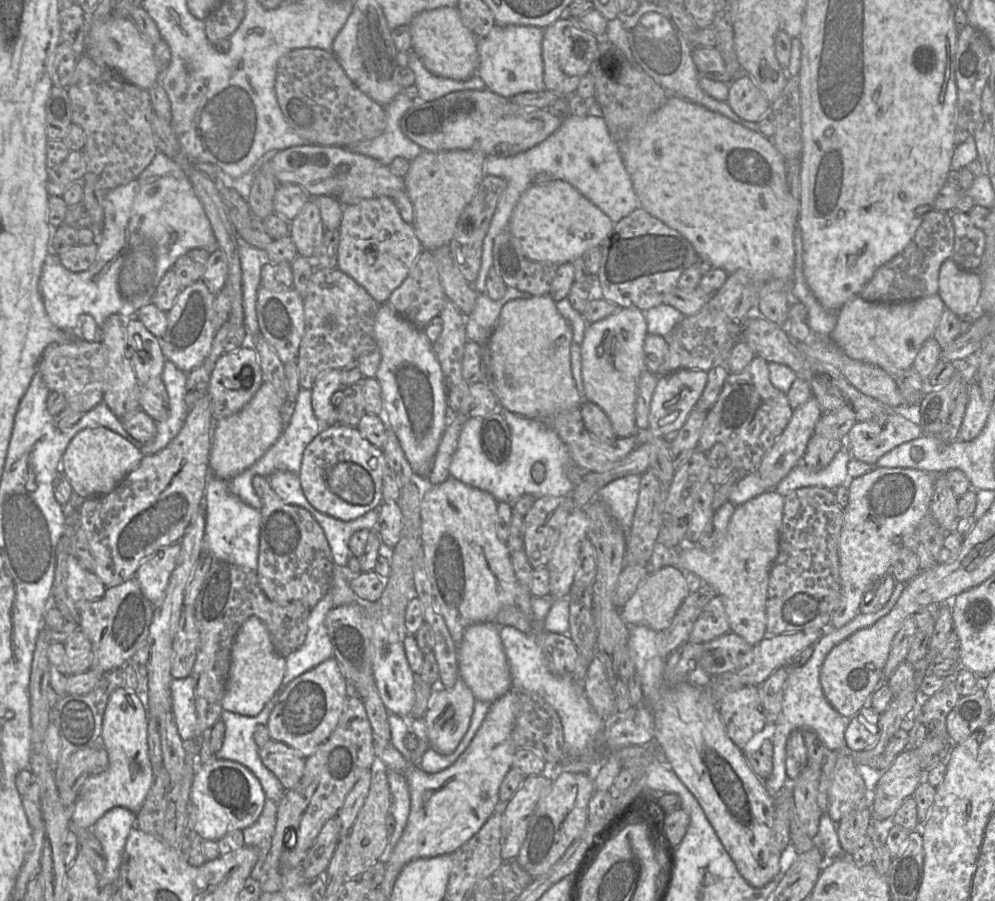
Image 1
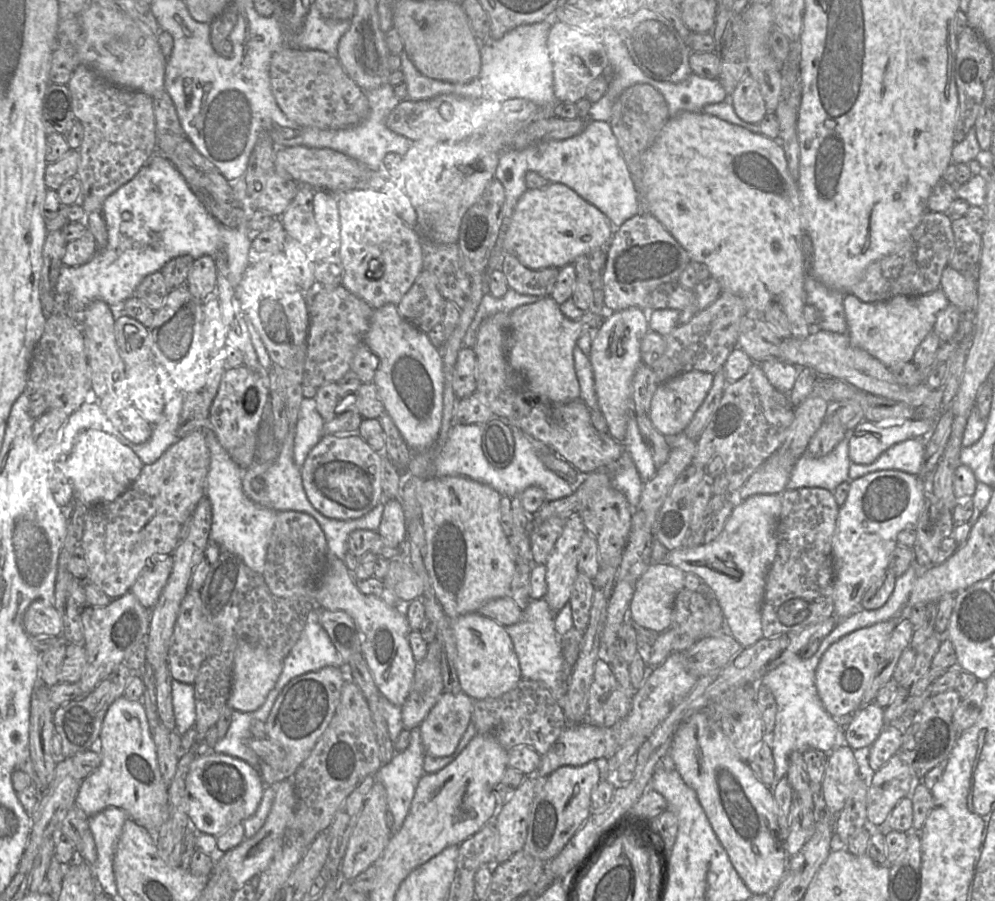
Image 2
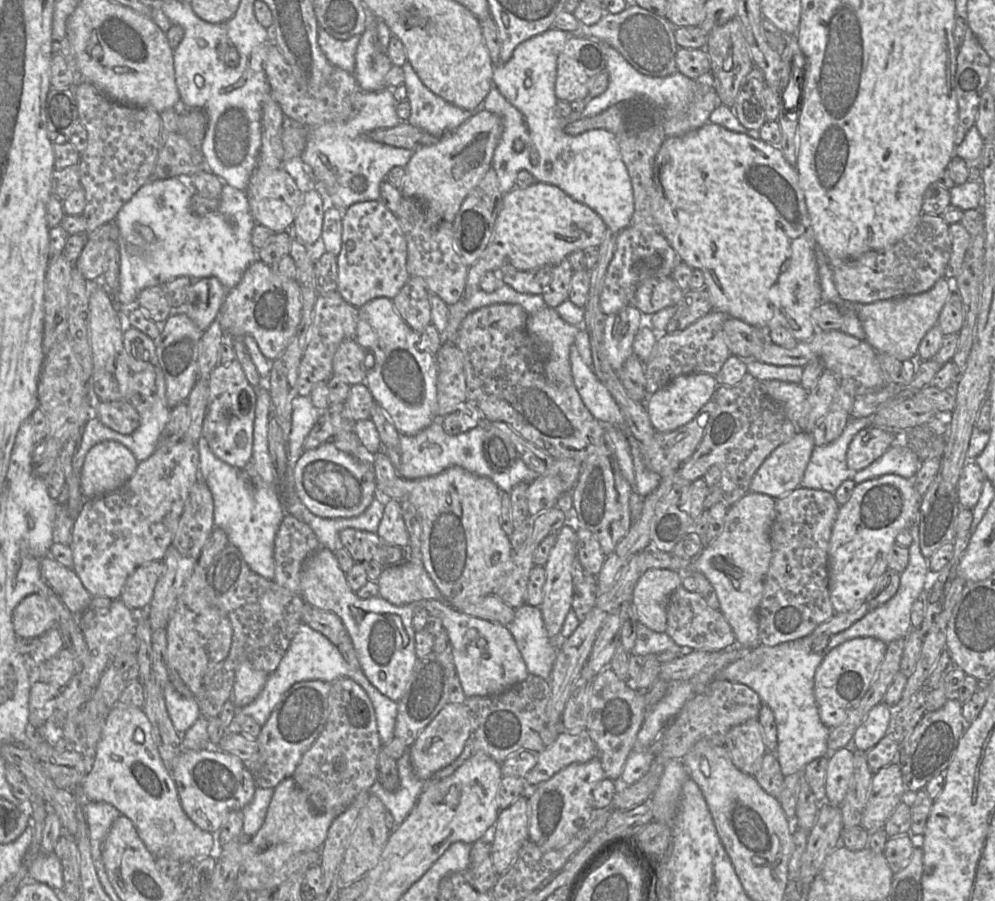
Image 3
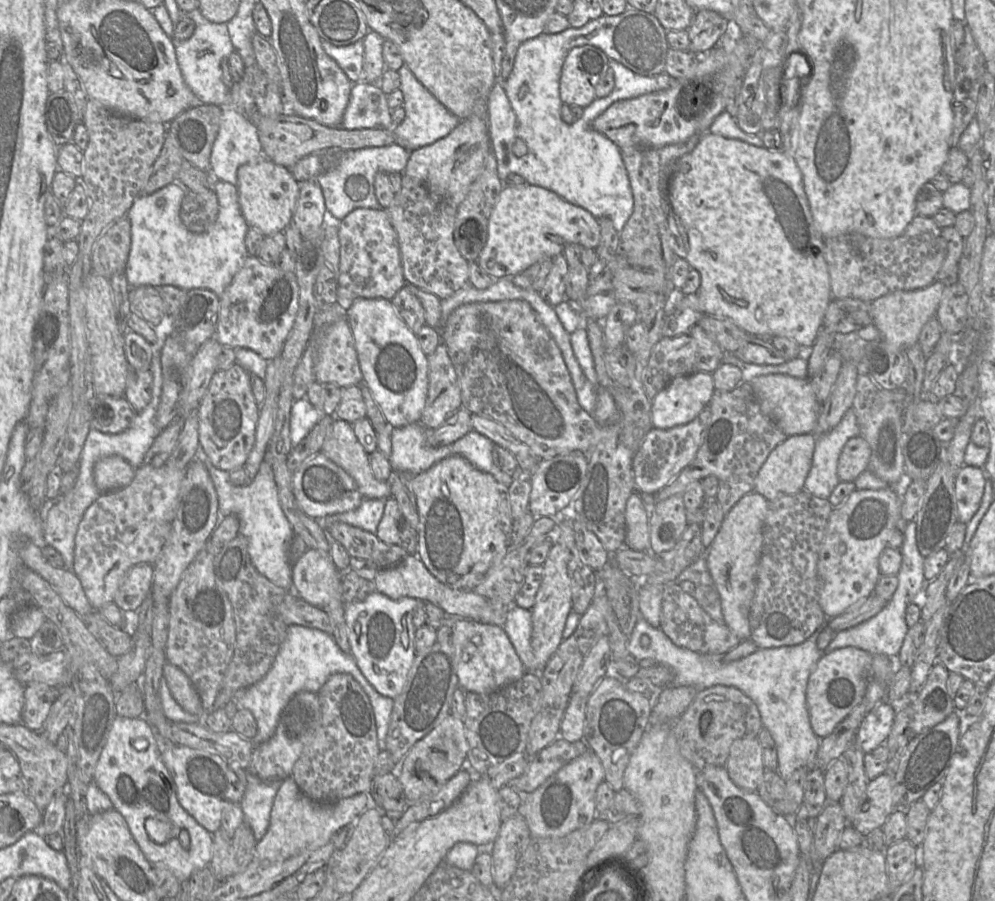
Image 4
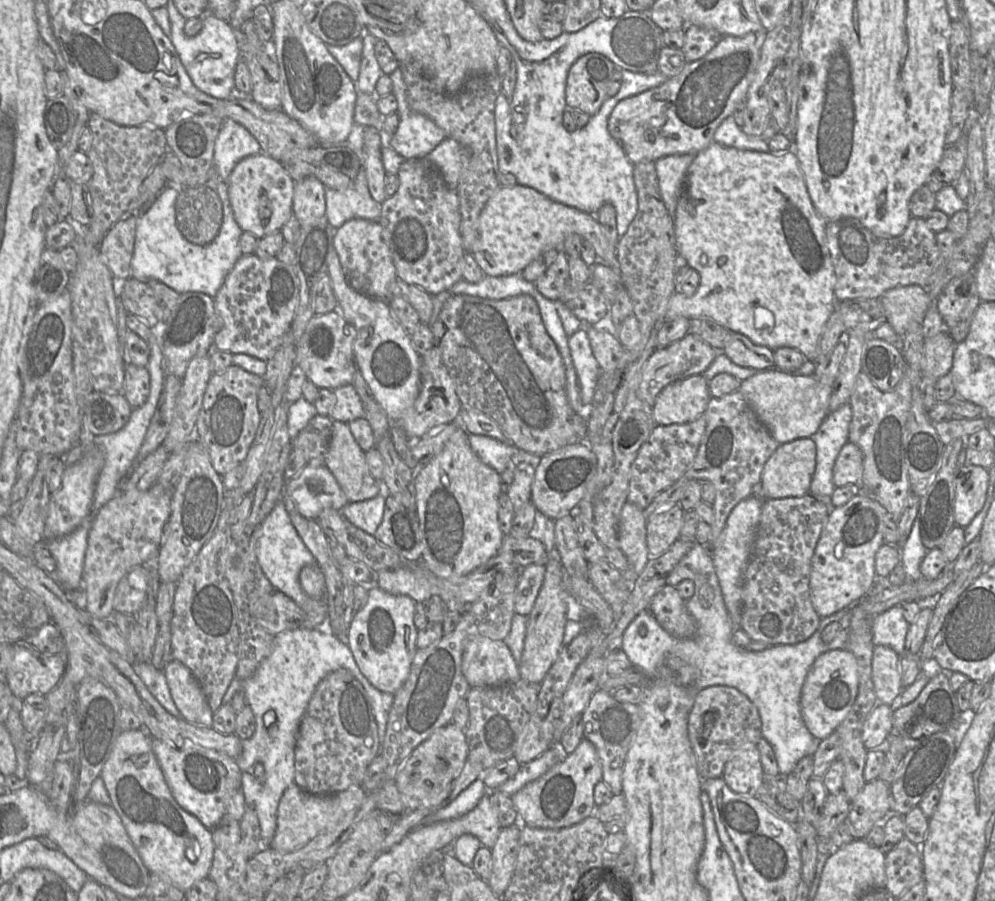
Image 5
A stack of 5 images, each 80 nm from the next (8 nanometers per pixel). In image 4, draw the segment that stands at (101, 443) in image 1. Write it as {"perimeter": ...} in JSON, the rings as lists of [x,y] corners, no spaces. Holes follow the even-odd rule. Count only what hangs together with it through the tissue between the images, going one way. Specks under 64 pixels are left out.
{"perimeter":[[[118,455],[99,459],[93,468],[93,478],[98,490],[111,492],[129,485],[135,475],[133,468],[124,458]]]}

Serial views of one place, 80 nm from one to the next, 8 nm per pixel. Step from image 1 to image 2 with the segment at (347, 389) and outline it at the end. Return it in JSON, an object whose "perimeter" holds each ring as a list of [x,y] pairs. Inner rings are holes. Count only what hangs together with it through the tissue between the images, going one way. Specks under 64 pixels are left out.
{"perimeter":[[[348,393],[337,397],[337,402],[330,415],[323,419],[323,432],[342,431],[357,432],[363,417],[357,409],[356,393]]]}

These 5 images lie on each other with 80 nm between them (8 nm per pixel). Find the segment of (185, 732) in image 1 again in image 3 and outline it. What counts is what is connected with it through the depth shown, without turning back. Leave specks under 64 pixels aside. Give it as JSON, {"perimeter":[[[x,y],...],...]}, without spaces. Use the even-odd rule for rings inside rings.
{"perimeter":[[[170,682],[162,688],[168,715],[175,730],[183,734],[198,719],[200,708],[194,696],[183,696],[179,694]]]}

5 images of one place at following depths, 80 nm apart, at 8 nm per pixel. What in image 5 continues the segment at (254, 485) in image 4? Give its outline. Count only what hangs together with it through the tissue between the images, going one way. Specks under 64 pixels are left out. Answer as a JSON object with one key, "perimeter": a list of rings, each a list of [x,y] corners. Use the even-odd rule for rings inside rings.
{"perimeter":[[[278,501],[265,518],[260,531],[256,554],[262,572],[277,591],[291,598],[304,612],[305,619],[299,628],[322,629],[326,625],[328,612],[326,596],[322,599],[313,599],[304,593],[299,584],[301,569],[313,565],[316,560],[299,537],[282,501]]]}

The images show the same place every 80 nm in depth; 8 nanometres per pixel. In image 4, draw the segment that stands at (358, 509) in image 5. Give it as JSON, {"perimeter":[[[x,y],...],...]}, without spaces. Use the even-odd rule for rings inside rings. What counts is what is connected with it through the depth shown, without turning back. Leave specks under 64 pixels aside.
{"perimeter":[[[363,499],[361,505],[351,511],[315,519],[326,531],[333,523],[340,522],[375,534],[383,516],[387,499]]]}

